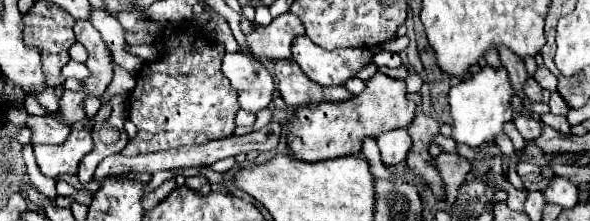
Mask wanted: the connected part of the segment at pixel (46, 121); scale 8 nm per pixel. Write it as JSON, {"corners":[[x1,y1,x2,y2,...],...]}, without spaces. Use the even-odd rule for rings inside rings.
{"corners":[[29,116,27,126,33,130,31,144,61,144,71,134,71,124,61,124,53,116]]}

